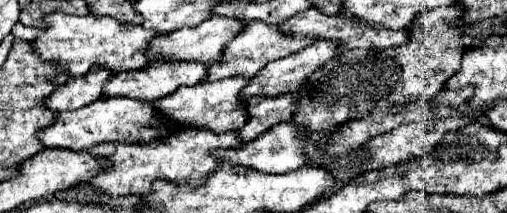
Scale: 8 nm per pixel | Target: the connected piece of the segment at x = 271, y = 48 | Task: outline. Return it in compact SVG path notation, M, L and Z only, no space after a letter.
M253 20L247 24L247 28L241 32L241 36L237 36L233 42L229 42L229 46L225 46L221 62L215 62L209 66L209 78L207 80L221 80L221 78L229 78L233 74L245 74L247 78L255 76L261 70L261 66L265 66L267 62L295 54L297 50L303 50L309 44L315 44L317 40L319 38L305 38L301 34L283 32L279 28L279 24L267 24L267 22Z

